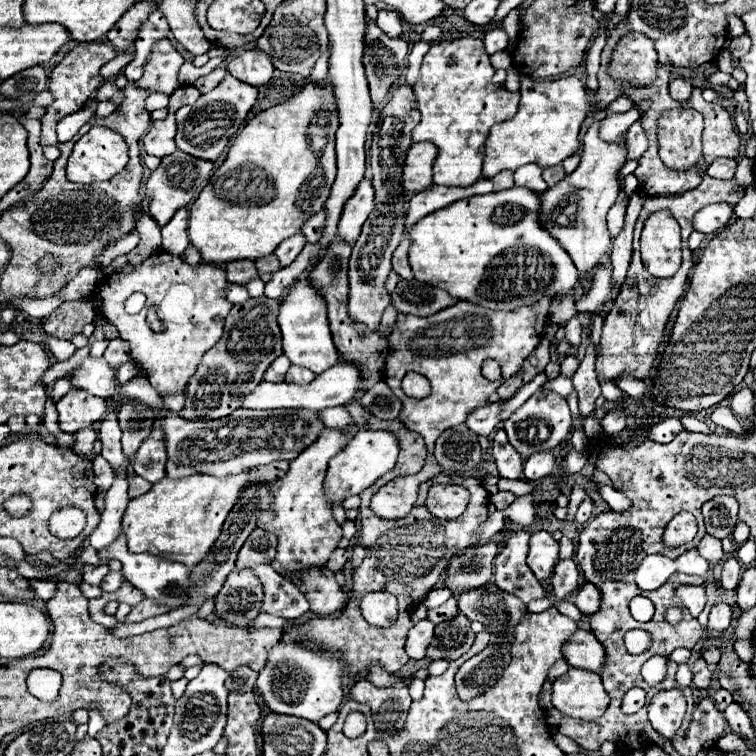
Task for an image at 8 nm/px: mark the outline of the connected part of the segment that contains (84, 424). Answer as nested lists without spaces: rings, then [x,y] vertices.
[[[71,390],[57,402],[59,428],[67,434],[75,434],[83,428],[89,428],[93,422],[103,420],[107,404],[103,398],[91,396],[83,390]]]

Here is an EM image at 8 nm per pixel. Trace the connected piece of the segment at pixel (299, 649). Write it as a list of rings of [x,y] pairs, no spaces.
[[[277,642],[269,652],[267,664],[259,672],[257,692],[263,700],[263,706],[275,714],[319,722],[323,716],[337,712],[343,702],[343,670],[345,664],[337,654],[303,644]]]

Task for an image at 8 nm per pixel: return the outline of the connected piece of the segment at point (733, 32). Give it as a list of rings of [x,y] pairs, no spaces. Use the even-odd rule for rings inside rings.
[[[735,14],[727,16],[727,34],[729,34],[731,38],[735,38],[735,36],[739,36],[739,34],[745,34],[745,28],[743,28],[743,22],[741,22],[739,16],[735,16]]]

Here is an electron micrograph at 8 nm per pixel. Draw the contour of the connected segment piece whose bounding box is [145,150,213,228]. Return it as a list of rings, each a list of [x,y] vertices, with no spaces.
[[[175,150],[173,154],[165,156],[161,160],[159,168],[149,174],[147,184],[145,184],[145,194],[147,194],[147,200],[149,200],[147,208],[149,208],[151,218],[163,228],[179,208],[187,206],[189,202],[195,202],[195,198],[199,196],[199,192],[207,184],[207,176],[209,176],[211,168],[213,168],[213,162],[199,160],[199,158],[185,154],[181,150]]]

